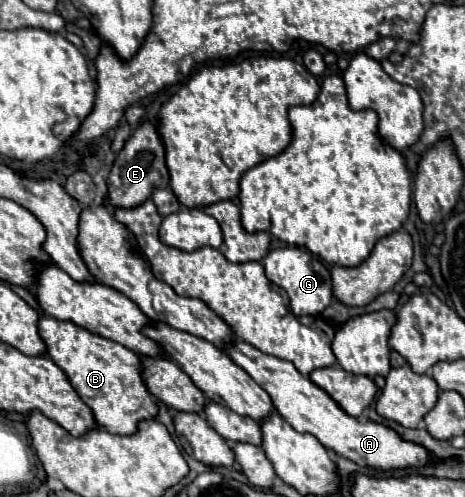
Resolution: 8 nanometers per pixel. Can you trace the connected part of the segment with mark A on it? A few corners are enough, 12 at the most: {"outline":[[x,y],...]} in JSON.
{"outline":[[240,338],[224,352],[274,410],[358,466],[424,466],[426,448],[358,422],[292,362]]}

